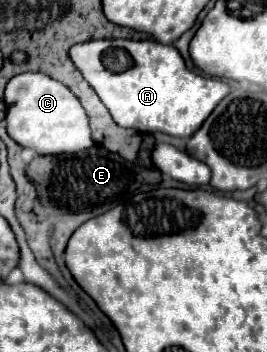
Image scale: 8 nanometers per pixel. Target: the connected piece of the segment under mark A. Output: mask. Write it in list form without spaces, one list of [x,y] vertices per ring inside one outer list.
[[[98,39],[78,43],[70,51],[72,61],[84,79],[96,89],[100,101],[120,127],[140,133],[166,133],[172,137],[192,137],[216,105],[230,93],[220,78],[203,77],[190,71],[172,45],[134,39]]]

